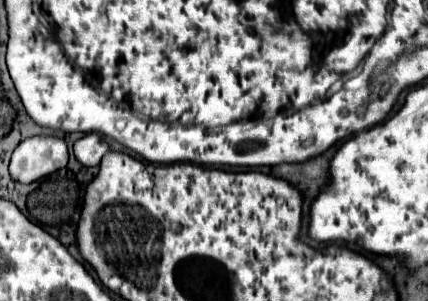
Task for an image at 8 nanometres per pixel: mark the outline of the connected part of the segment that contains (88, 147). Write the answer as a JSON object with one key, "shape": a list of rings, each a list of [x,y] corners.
{"shape":[[[96,133],[84,135],[74,143],[74,155],[84,167],[96,167],[102,161],[106,151],[110,151],[108,141]]]}

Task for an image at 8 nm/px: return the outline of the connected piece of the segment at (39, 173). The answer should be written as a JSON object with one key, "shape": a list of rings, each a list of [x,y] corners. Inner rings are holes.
{"shape":[[[38,135],[24,139],[12,153],[10,175],[20,183],[32,183],[46,177],[68,163],[68,147],[64,139],[54,135]]]}

